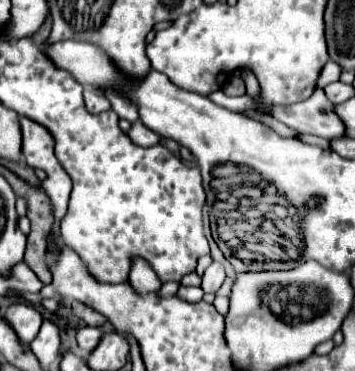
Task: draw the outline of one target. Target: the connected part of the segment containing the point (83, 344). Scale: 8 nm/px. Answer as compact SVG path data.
M87 325L87 327L79 329L79 333L77 333L79 353L81 353L81 355L89 355L89 353L99 345L101 337L103 337L103 333L101 333L97 327L89 327L89 325Z

